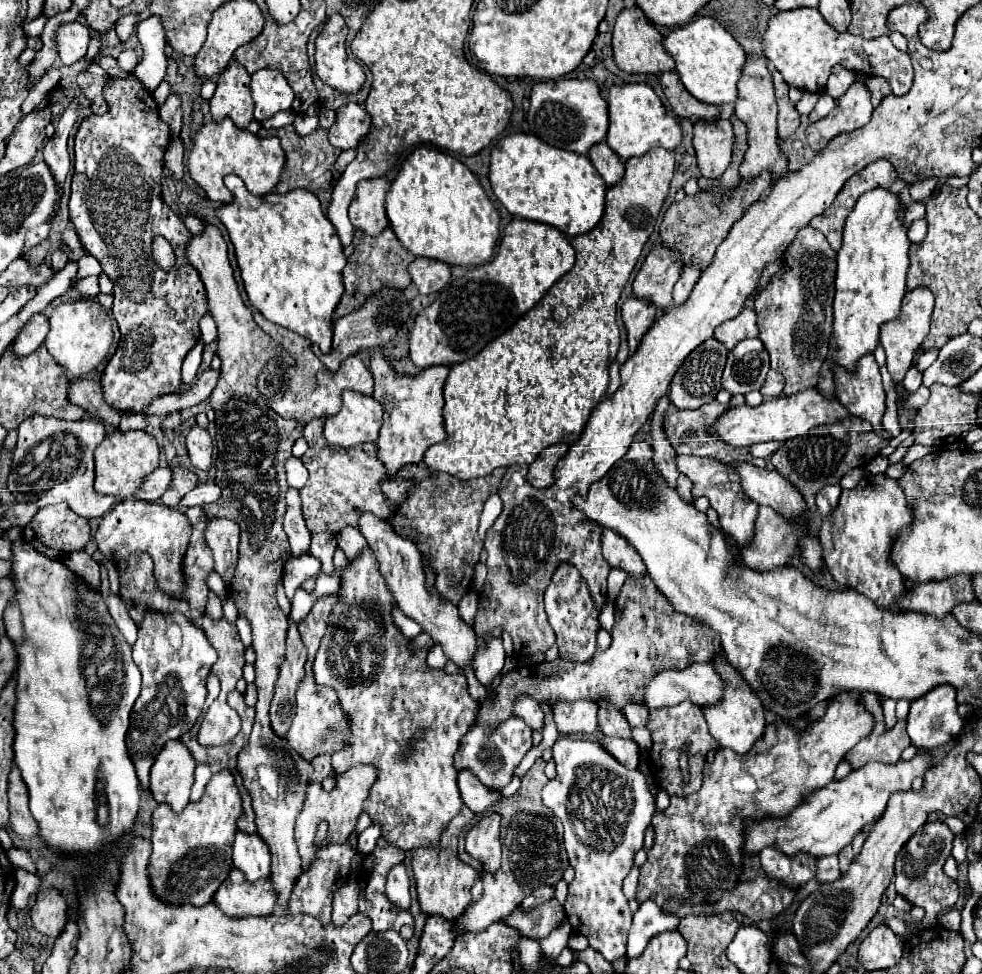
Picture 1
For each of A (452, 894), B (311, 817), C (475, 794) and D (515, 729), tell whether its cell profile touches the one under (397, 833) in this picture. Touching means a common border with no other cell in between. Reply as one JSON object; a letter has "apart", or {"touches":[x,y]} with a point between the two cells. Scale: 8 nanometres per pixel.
{"A":{"touches":[441,836]},"B":{"touches":[373,784]},"C":{"touches":[458,789]},"D":{"touches":[458,747]}}

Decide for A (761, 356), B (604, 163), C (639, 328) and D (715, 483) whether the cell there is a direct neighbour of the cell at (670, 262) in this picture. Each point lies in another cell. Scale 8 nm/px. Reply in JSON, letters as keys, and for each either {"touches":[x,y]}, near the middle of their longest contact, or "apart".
{"A":"apart","B":"apart","C":{"touches":[646,301]},"D":"apart"}

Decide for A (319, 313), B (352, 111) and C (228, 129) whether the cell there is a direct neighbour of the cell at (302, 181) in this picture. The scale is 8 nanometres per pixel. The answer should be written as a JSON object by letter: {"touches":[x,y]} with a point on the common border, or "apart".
{"A":{"touches":[305,190]},"B":{"touches":[332,144]},"C":{"touches":[284,154]}}

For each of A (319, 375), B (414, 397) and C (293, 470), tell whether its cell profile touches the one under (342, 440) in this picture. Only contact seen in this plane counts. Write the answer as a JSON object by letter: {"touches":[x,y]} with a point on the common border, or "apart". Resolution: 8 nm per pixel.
{"A":{"touches":[341,399]},"B":{"touches":[382,415]},"C":"apart"}

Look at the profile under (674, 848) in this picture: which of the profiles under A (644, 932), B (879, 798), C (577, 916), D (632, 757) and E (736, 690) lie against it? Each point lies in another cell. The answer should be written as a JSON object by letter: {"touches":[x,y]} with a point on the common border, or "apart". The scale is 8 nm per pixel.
{"A":{"touches":[651,900]},"B":{"touches":[779,818]},"C":{"touches":[653,816]},"D":"apart","E":{"touches":[755,744]}}

